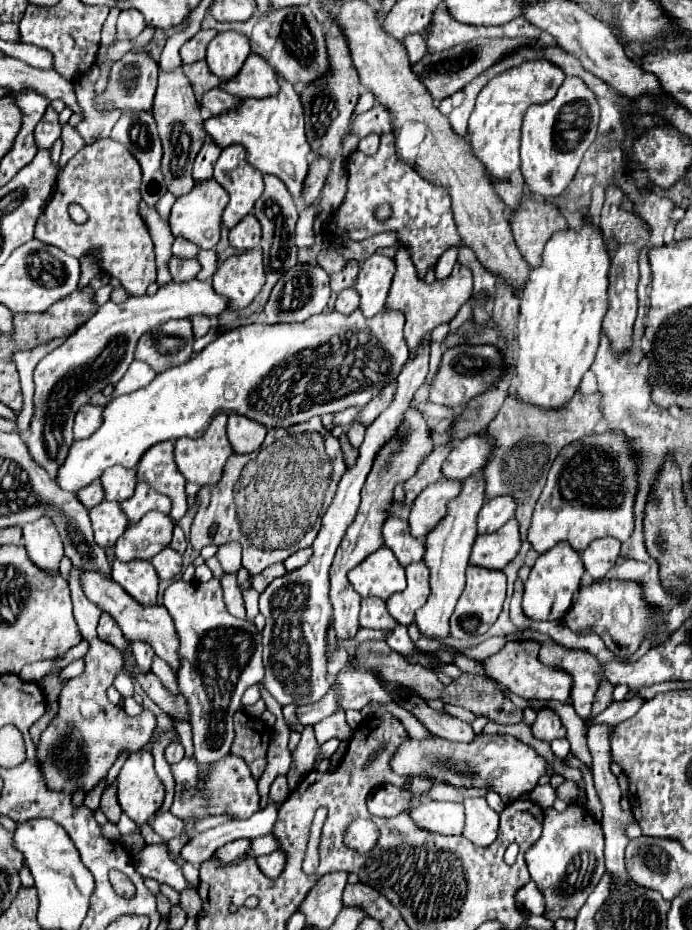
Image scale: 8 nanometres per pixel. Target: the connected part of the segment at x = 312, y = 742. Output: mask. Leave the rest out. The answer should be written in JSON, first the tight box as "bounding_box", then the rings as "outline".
{"bounding_box":[288,726,318,790],"outline":[[[304,726],[302,730],[302,740],[292,756],[292,768],[288,772],[288,786],[290,790],[294,790],[300,782],[300,776],[304,776],[308,770],[312,770],[314,758],[318,754],[318,742],[314,738],[314,728],[312,726]]]}

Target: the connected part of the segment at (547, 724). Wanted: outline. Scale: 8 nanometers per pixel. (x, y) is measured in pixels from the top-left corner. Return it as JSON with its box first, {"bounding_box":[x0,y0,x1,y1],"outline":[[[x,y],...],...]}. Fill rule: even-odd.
{"bounding_box":[532,708,566,742],"outline":[[[540,708],[538,718],[536,718],[536,722],[532,724],[532,734],[534,734],[538,740],[552,742],[554,738],[564,738],[564,736],[566,736],[566,728],[564,728],[564,724],[560,722],[560,716],[558,716],[554,710],[550,710],[550,708]]]}

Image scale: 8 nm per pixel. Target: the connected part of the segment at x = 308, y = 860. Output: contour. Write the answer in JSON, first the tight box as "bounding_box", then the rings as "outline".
{"bounding_box":[302,807,328,874],"outline":[[[320,807],[314,816],[313,823],[310,829],[309,841],[302,864],[302,869],[306,874],[312,874],[319,866],[319,843],[322,834],[322,828],[327,818],[328,811],[324,807]]]}

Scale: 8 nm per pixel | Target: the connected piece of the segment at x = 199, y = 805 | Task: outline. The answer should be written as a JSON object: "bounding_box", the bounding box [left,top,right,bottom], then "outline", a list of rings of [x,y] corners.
{"bounding_box":[170,752,260,820],"outline":[[[232,752],[222,756],[210,764],[210,772],[202,778],[198,770],[198,760],[184,758],[172,766],[172,774],[176,780],[176,794],[170,812],[182,820],[204,820],[216,814],[232,814],[236,818],[250,818],[254,812],[260,810],[260,792],[258,780],[254,780],[246,760],[234,756]]]}

